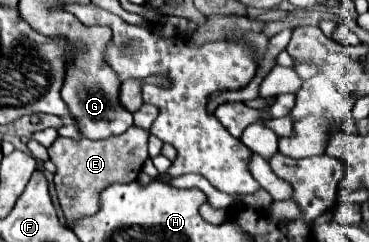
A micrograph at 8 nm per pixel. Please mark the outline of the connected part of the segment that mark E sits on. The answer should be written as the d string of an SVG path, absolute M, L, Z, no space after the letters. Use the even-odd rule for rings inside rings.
M128 128L120 136L112 136L106 140L70 140L58 138L50 148L50 160L56 164L54 184L58 190L60 206L66 214L68 226L74 226L74 220L82 216L92 216L100 210L100 192L116 182L132 182L138 178L142 164L148 158L148 132L142 128Z

